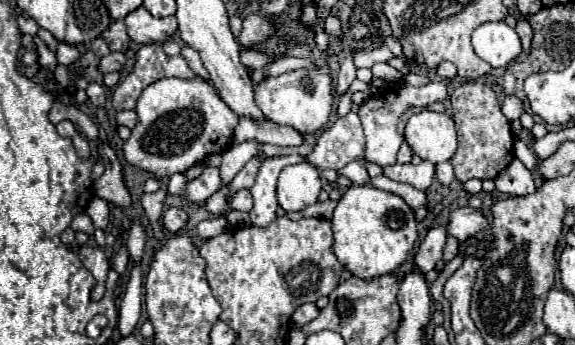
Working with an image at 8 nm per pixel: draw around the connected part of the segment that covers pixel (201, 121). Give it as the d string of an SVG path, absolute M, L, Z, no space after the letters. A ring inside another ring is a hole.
M166 77L154 81L142 91L136 113L138 123L132 129L132 137L124 143L124 159L134 167L150 171L158 179L184 173L196 163L202 163L208 155L230 149L238 125L238 115L230 111L214 85L202 77Z

